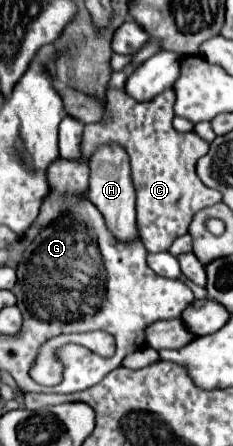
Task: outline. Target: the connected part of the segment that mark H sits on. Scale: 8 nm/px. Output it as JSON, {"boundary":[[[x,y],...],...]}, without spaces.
{"boundary":[[[103,144],[99,146],[91,158],[89,158],[91,174],[89,174],[89,188],[91,188],[91,202],[99,208],[99,212],[105,216],[107,228],[115,234],[115,238],[121,238],[121,242],[133,240],[137,234],[135,224],[135,186],[131,180],[131,168],[129,168],[129,156],[123,146],[117,144]]]}

